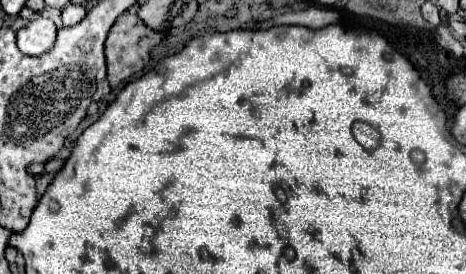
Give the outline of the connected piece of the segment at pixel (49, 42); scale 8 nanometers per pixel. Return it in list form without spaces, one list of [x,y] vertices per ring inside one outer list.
[[[37,17],[17,31],[17,45],[25,55],[39,57],[53,49],[57,41],[57,27],[51,19]]]

